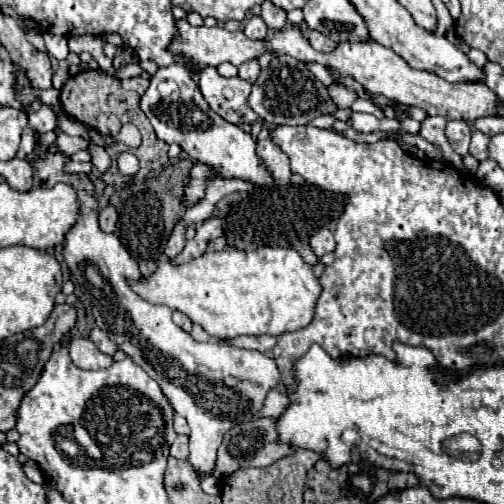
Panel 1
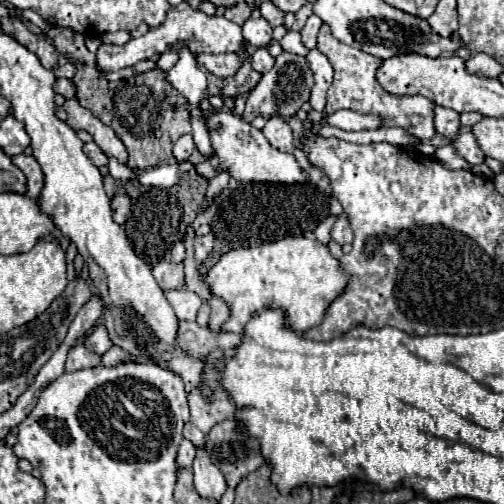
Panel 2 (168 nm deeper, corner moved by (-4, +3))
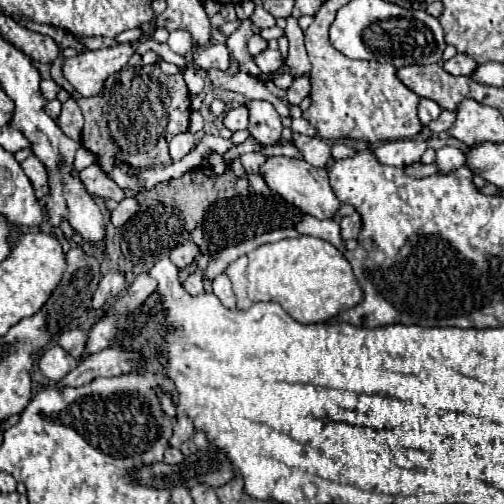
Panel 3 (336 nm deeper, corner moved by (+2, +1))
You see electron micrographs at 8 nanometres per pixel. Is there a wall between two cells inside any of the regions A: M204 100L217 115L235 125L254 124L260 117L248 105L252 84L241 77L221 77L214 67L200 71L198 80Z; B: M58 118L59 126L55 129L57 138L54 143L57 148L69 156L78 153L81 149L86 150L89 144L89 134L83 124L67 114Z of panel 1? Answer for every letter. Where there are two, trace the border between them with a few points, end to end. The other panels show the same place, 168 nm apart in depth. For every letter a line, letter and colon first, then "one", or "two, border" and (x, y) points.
A: one
B: two, border (58, 126), (62, 131), (70, 135), (81, 136), (88, 140)

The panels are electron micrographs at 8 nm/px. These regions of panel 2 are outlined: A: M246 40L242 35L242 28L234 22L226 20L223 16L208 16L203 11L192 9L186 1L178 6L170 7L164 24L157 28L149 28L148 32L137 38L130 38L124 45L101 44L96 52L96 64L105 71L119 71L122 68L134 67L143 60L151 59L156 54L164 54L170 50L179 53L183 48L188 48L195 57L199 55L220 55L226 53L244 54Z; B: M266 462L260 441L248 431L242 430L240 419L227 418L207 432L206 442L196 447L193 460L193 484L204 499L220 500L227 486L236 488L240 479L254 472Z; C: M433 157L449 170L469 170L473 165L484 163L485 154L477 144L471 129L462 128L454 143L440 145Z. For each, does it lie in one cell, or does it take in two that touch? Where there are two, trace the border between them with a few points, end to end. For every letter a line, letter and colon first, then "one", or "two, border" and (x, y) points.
A: one
B: two, border (205, 442), (204, 447), (211, 461), (220, 470), (227, 485)
C: two, border (453, 143), (452, 145), (456, 152), (472, 165)

